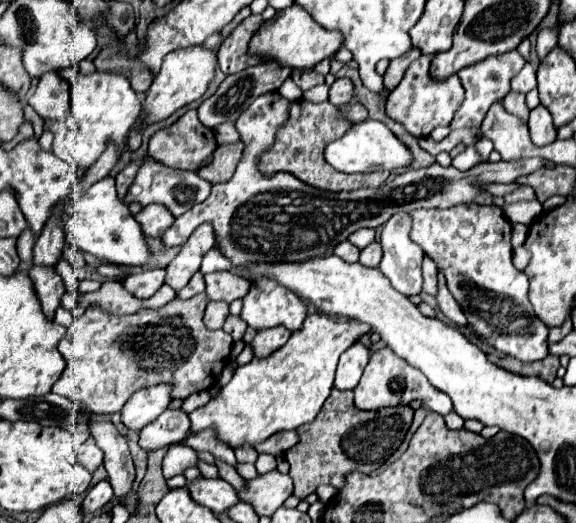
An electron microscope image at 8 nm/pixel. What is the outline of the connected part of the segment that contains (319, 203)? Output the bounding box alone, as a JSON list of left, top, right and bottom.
[162,92,544,266]

